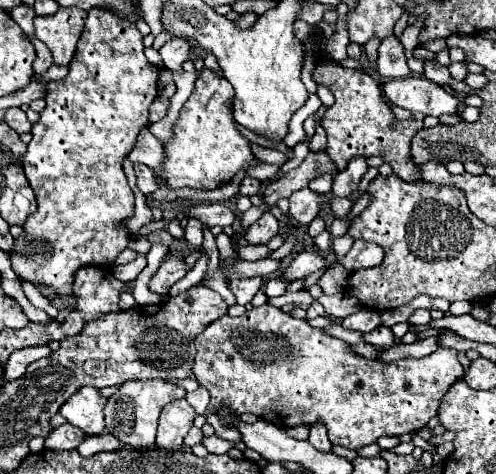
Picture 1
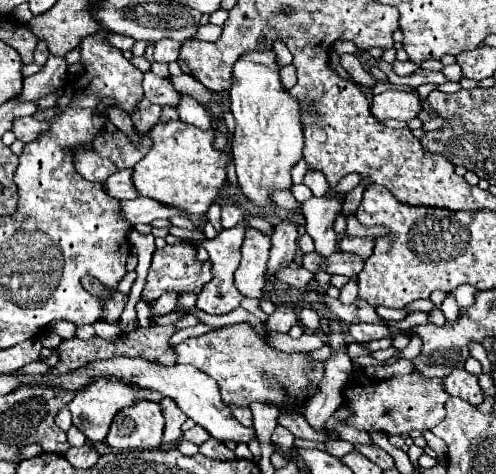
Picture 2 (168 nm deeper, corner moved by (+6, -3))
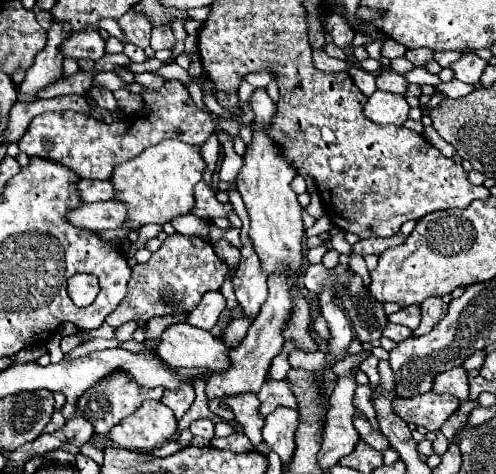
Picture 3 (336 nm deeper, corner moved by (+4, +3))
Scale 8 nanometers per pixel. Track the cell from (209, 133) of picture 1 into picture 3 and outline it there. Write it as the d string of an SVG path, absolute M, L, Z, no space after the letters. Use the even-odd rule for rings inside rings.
M164 140L164 144L156 144L152 148L146 148L140 156L136 156L136 160L128 160L128 162L118 164L112 172L110 182L114 186L112 200L122 202L128 208L128 216L126 216L122 228L140 230L144 224L166 224L176 216L188 214L192 210L192 204L194 204L194 186L202 180L204 166L206 164L200 158L200 150L190 148L188 144L184 144L180 140Z

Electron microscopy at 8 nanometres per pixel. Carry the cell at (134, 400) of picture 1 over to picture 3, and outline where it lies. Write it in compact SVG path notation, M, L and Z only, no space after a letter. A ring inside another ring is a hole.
M146 400L138 412L124 418L110 430L110 438L116 446L136 452L152 452L176 434L174 412L156 400Z

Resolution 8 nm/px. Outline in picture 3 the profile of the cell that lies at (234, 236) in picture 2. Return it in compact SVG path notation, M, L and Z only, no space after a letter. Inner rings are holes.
M208 292L204 294L202 304L196 306L196 310L192 310L188 314L188 324L202 328L202 330L212 330L214 324L218 322L220 312L226 308L226 300L222 296L222 292Z

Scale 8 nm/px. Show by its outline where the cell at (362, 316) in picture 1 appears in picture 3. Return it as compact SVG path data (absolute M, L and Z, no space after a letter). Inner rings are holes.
M388 324L388 328L384 328L384 336L394 340L394 342L402 342L402 340L412 336L412 330L408 326L402 326L402 324Z

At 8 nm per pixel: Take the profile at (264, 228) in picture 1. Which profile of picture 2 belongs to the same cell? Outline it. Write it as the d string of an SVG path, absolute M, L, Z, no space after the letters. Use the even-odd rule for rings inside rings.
M246 228L242 260L236 270L236 286L246 298L260 298L266 284L266 262L270 258L270 236L256 228Z

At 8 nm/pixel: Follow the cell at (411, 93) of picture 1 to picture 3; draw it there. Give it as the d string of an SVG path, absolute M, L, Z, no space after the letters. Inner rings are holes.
M376 90L364 106L364 116L376 124L404 124L408 120L408 110L410 106L404 96Z

